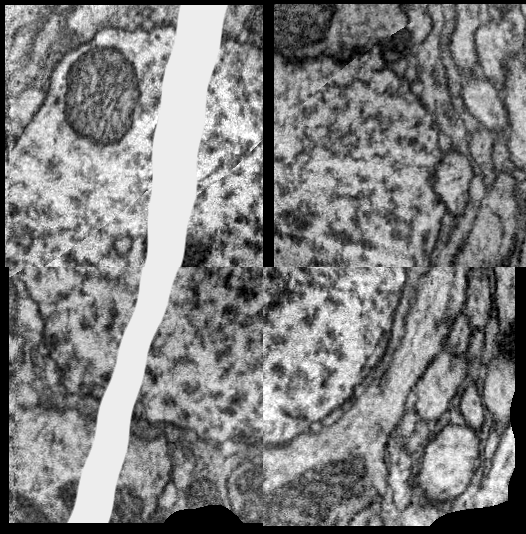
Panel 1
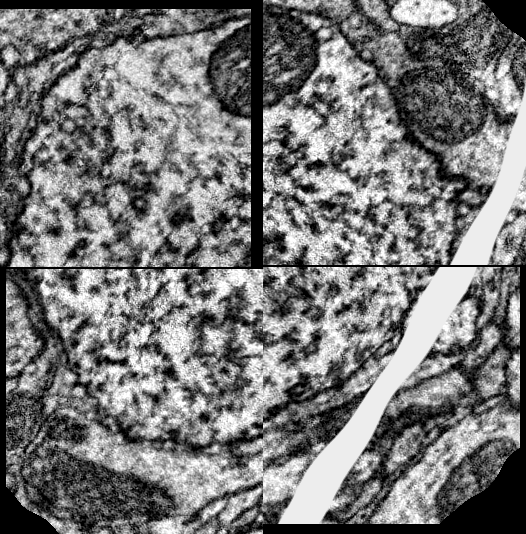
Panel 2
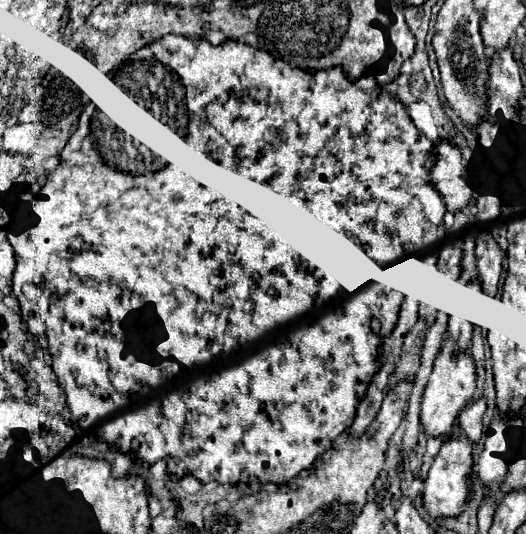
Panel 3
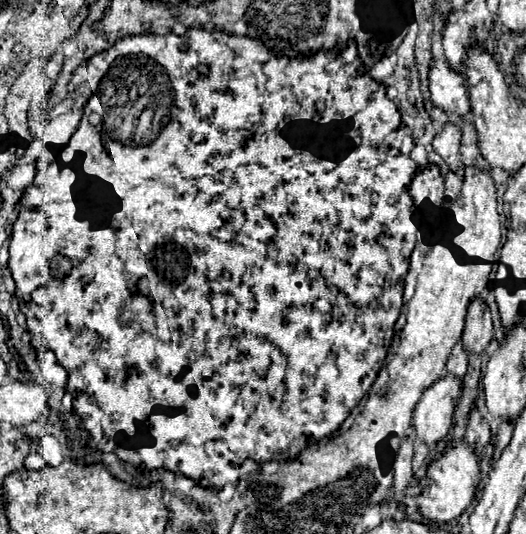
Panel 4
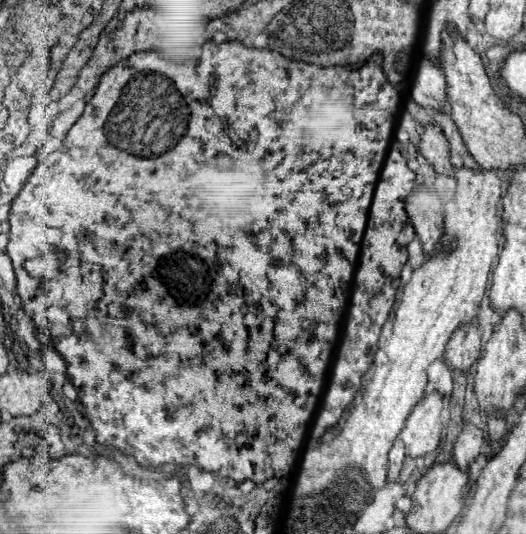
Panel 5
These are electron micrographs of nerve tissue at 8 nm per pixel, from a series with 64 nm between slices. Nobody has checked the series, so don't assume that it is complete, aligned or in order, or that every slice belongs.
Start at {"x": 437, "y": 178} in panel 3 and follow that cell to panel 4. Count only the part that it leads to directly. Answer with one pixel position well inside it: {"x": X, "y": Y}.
{"x": 427, "y": 189}

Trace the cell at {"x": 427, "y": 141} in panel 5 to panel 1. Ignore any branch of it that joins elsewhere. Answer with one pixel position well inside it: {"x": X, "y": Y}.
{"x": 480, "y": 144}

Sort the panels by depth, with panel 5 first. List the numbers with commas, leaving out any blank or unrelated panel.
5, 4, 1, 2, 3

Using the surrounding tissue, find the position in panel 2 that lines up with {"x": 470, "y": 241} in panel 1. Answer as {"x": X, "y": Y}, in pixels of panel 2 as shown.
{"x": 415, "y": 386}

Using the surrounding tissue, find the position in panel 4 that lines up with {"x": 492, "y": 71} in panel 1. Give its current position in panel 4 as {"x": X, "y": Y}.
{"x": 464, "y": 74}

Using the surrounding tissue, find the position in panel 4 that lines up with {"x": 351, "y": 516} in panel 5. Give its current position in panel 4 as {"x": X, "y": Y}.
{"x": 357, "y": 508}

